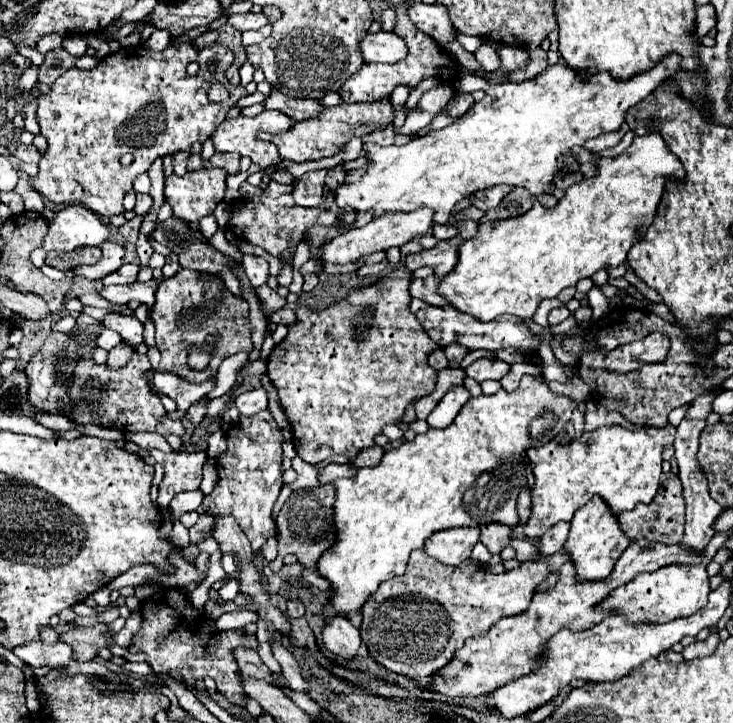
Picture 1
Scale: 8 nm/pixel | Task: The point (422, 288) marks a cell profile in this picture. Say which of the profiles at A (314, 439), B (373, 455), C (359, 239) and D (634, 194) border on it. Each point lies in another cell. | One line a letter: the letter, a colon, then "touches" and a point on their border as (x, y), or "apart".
A: touches (408, 288)
B: apart
C: apart
D: touches (441, 293)

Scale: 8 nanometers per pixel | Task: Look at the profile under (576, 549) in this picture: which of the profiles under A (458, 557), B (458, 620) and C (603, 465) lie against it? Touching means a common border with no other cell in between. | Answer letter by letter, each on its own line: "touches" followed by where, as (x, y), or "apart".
A: apart
B: touches (568, 552)
C: touches (590, 499)

